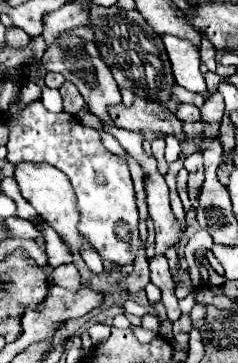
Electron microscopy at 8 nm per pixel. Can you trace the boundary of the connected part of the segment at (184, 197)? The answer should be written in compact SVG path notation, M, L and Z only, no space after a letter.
M182 168L176 176L177 192L182 201L182 205L183 205L185 212L188 212L193 207L189 200L187 188L186 188L188 176L189 176L189 173L185 168Z

